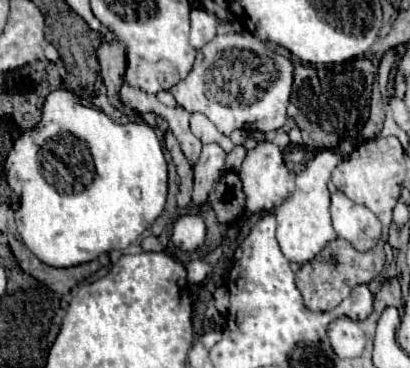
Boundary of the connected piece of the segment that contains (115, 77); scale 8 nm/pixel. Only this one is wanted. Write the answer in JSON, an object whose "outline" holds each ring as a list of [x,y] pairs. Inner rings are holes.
{"outline":[[[117,40],[101,42],[97,48],[97,60],[101,64],[101,78],[107,86],[109,100],[119,108],[119,90],[125,76],[125,46]]]}

